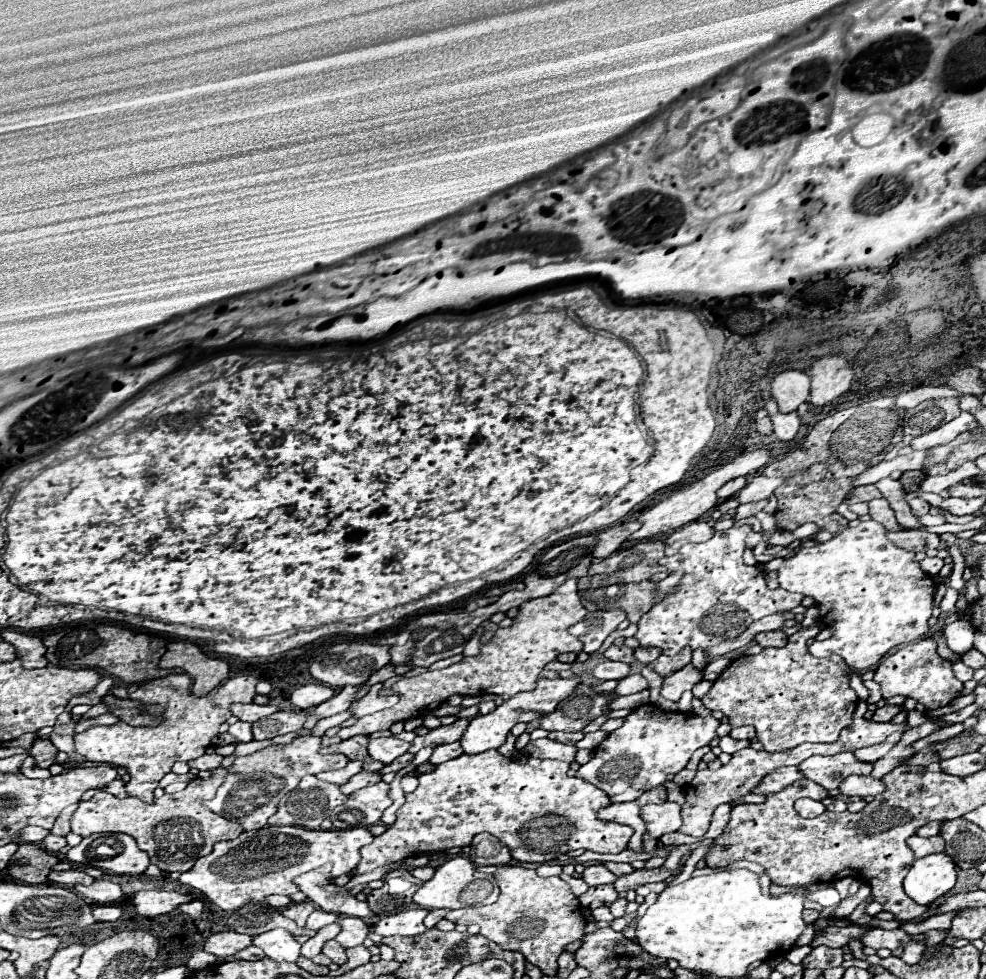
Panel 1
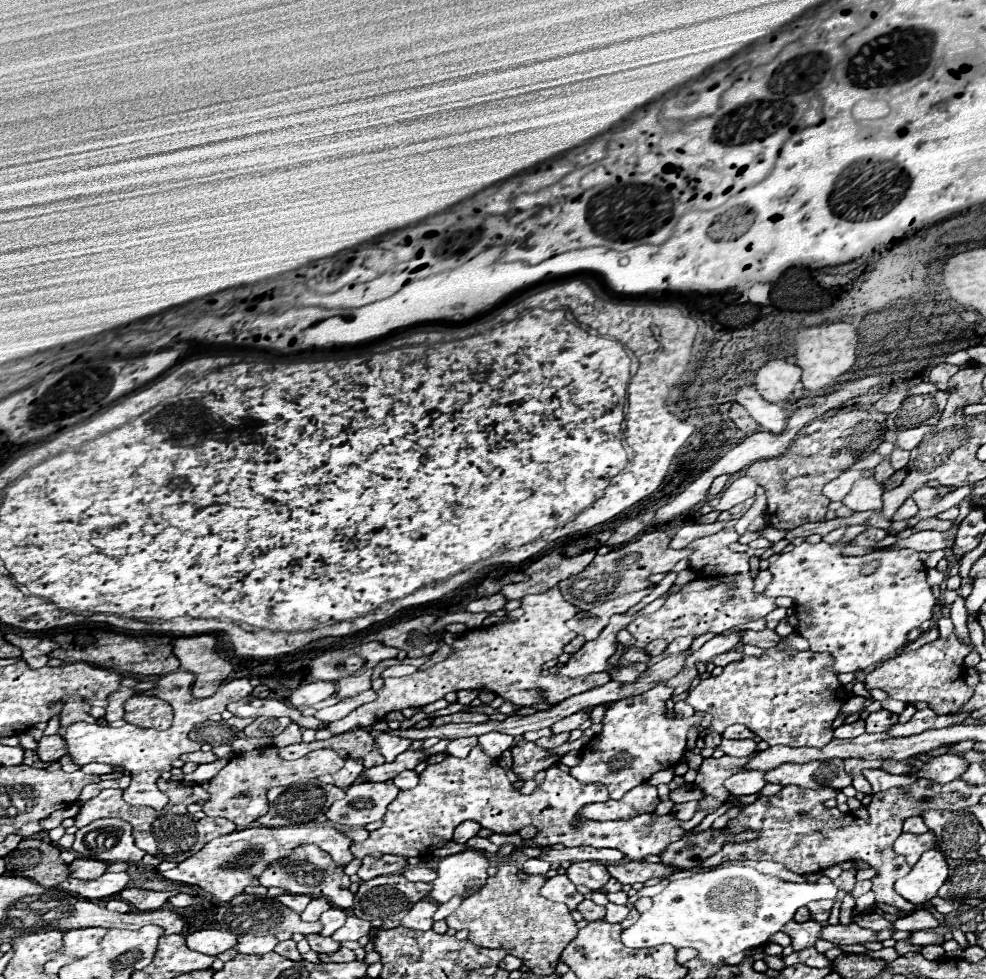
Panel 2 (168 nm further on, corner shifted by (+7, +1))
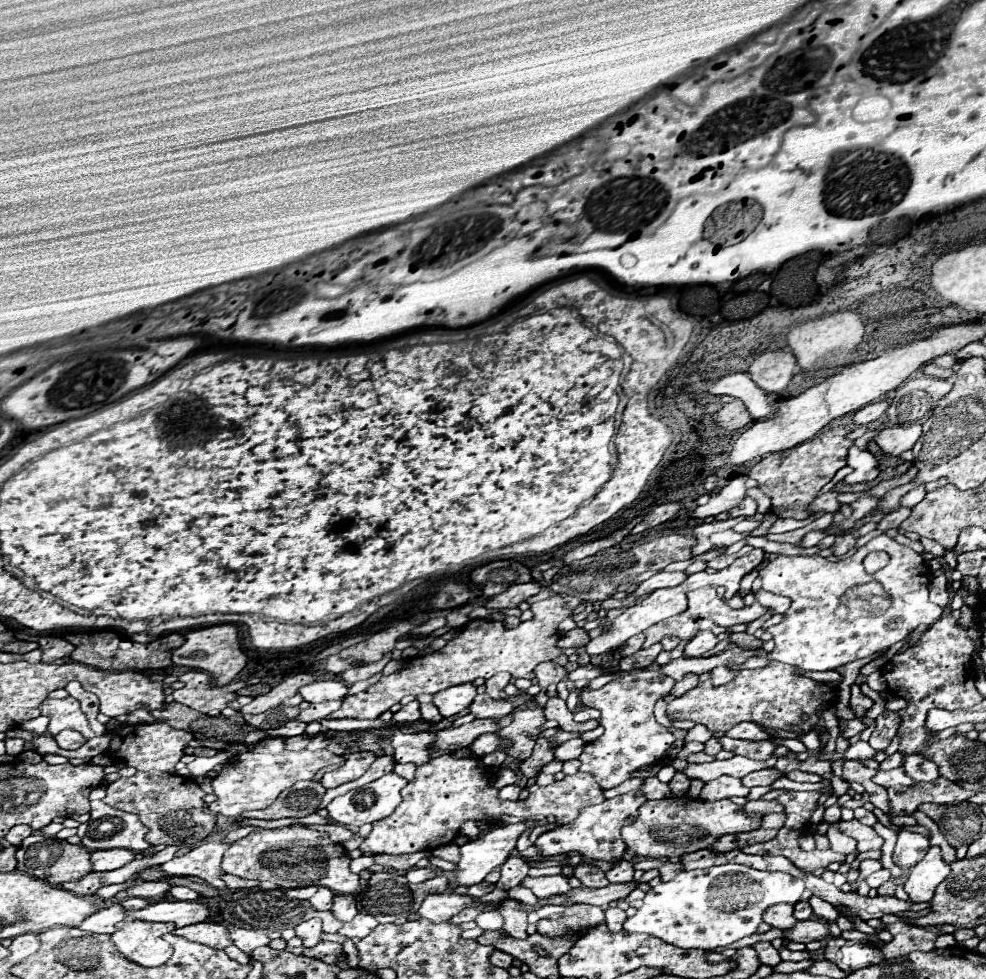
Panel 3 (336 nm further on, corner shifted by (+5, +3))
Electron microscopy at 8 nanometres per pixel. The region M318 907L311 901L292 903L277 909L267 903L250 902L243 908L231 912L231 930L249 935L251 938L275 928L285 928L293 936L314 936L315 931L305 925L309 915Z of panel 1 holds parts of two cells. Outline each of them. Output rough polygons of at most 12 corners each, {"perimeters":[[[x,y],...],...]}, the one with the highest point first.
{"perimeters":[[[311,901],[292,903],[280,909],[283,915],[303,927],[318,907]],[[267,903],[231,912],[231,930],[251,938],[275,928],[314,936]]]}

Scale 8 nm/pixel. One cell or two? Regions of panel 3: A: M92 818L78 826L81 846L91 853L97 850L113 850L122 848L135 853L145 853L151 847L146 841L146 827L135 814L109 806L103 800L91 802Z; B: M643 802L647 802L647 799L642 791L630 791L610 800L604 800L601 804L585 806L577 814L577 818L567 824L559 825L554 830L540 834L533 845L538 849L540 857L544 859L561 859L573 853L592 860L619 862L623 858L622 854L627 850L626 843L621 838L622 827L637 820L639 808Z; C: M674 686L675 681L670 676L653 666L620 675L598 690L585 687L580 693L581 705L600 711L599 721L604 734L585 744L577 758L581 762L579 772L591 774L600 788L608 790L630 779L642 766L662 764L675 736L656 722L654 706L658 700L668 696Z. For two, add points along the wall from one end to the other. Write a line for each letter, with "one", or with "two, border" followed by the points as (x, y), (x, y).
A: one
B: one
C: one

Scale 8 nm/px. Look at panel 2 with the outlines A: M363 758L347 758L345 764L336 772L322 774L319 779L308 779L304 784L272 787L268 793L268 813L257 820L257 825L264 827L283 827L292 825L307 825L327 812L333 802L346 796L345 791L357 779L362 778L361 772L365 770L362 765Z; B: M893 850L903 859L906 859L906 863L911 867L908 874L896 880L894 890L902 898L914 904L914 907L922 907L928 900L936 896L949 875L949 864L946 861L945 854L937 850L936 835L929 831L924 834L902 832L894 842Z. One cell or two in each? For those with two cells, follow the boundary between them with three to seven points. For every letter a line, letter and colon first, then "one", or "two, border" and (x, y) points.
A: two, border (318, 779), (325, 783), (332, 783), (344, 791)
B: two, border (936, 849), (928, 849), (911, 867)

